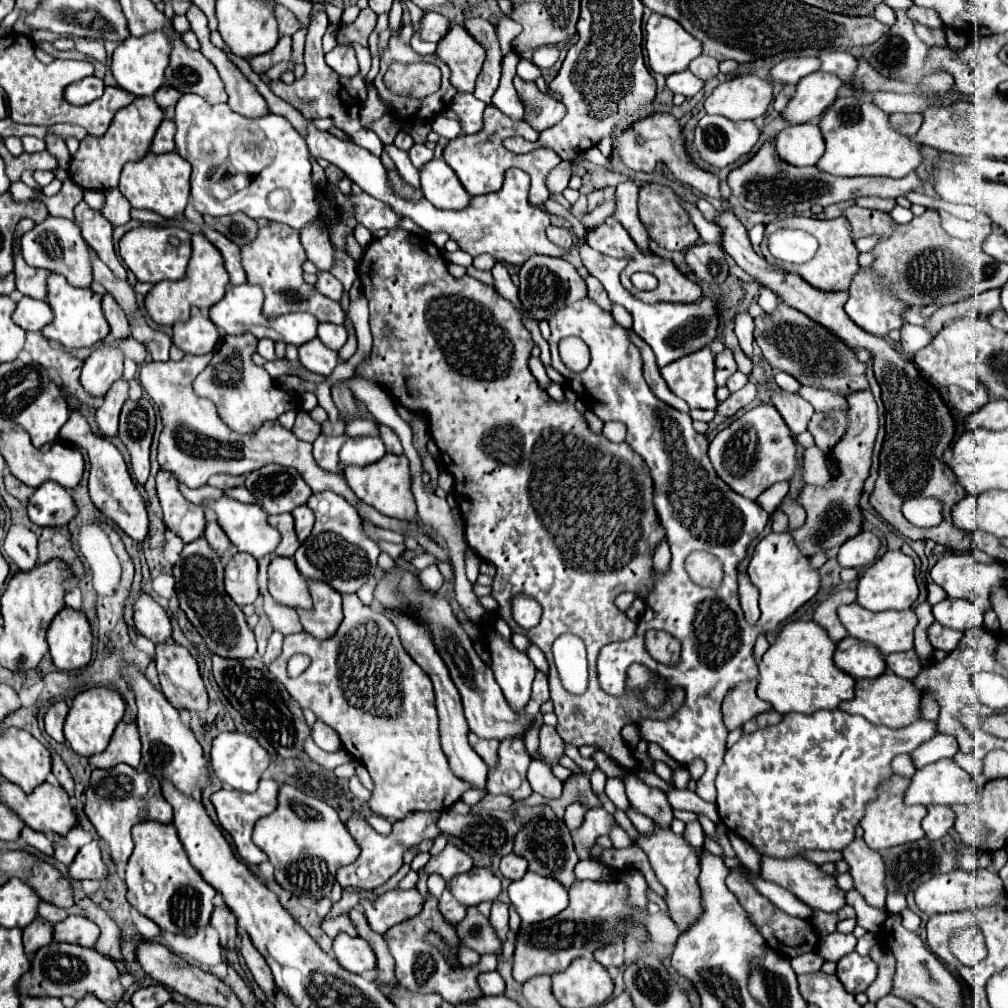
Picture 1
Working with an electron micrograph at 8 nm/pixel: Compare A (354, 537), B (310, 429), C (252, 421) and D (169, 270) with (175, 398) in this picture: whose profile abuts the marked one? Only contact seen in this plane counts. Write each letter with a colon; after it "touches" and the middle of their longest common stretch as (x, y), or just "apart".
A: touches (338, 494)
B: touches (299, 438)
C: touches (216, 409)
D: apart

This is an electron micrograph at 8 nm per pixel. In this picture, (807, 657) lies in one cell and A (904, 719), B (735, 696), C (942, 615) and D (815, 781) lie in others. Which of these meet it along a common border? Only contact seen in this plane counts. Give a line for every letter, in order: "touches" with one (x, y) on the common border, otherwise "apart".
A: touches (851, 698)
B: touches (760, 697)
C: apart
D: touches (810, 713)

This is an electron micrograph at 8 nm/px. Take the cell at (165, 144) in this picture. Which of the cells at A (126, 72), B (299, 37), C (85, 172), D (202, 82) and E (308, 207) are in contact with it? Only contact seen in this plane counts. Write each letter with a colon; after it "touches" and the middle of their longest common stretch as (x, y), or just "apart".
A: apart
B: apart
C: touches (154, 135)
D: apart
E: touches (174, 134)

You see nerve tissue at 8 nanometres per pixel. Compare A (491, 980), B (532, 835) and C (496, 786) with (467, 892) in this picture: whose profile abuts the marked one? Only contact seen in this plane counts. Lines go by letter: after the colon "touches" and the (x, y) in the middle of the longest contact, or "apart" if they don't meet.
A: apart
B: apart
C: apart

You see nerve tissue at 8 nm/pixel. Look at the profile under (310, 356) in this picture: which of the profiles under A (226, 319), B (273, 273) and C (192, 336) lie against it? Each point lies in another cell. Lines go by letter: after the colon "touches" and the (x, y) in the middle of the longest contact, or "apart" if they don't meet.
A: touches (307, 341)
B: apart
C: apart

